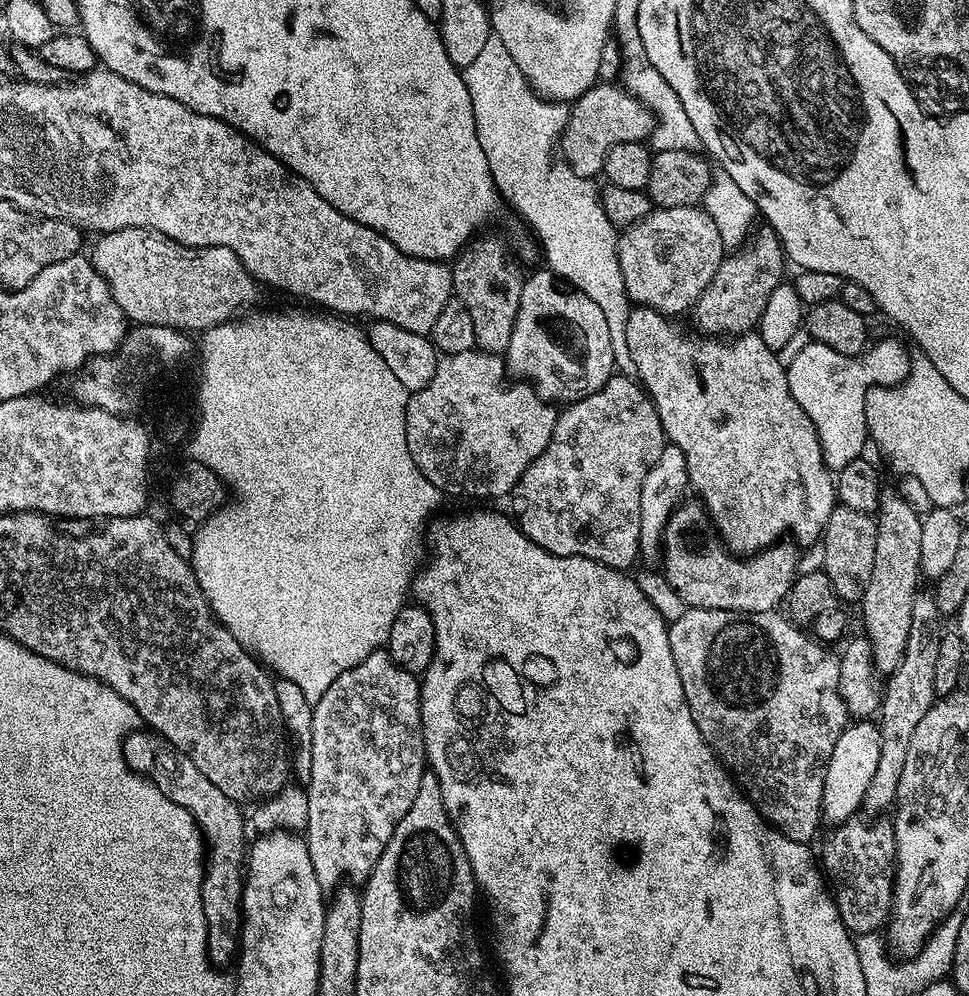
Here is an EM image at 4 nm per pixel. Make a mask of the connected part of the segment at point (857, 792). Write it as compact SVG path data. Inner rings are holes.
M860 718L849 723L838 742L834 742L834 754L830 754L830 762L824 775L820 807L823 819L827 823L829 820L829 825L843 824L845 820L855 817L861 811L866 786L870 786L870 777L878 764L879 745L880 729L868 718Z

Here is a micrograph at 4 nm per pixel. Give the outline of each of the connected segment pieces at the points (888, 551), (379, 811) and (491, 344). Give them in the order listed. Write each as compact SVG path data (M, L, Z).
M884 494L881 495L875 517L874 570L870 570L870 582L864 587L864 596L858 601L858 608L864 615L863 635L872 648L872 661L876 671L890 674L896 669L906 650L906 638L910 638L910 617L918 591L916 583L922 580L922 516L899 494Z
M387 651L371 652L358 666L338 674L330 690L312 706L312 761L308 793L306 839L314 874L323 890L335 890L345 882L363 885L374 870L390 834L406 810L414 806L418 786L426 774L424 735L420 717L420 680L393 662Z
M483 236L465 244L455 257L451 265L452 291L455 299L468 308L470 322L474 324L476 348L482 352L504 354L508 351L525 277L520 276L519 270L511 264L512 256L498 237Z

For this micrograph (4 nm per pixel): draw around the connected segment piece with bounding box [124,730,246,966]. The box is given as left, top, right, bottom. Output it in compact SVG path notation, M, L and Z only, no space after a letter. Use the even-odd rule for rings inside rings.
M137 730L129 732L124 737L124 761L133 772L151 780L154 787L162 790L162 794L166 798L170 798L170 802L174 802L188 811L196 819L196 824L201 832L204 833L206 863L200 893L202 894L202 915L204 923L208 926L208 959L216 966L224 966L220 964L228 964L231 960L233 963L238 956L238 937L242 923L244 898L244 873L246 871L246 840L244 844L246 816L245 813L244 816L240 813L243 812L241 805L237 804L235 800L226 798L226 794L222 794L222 790L218 790L218 786L214 786L214 782L210 782L210 778L206 778L206 774L202 774L202 770L198 770L198 766L194 766L194 762L190 762L190 758L182 755L169 740L163 740L151 731Z

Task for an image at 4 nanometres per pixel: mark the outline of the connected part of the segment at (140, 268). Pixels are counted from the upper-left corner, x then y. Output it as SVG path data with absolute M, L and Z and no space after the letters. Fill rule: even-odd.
M119 228L103 233L97 240L100 241L90 251L92 264L133 325L170 326L185 334L200 334L205 328L227 324L241 310L251 309L256 300L258 281L242 266L238 254L234 254L234 250L226 250L226 246L191 248L153 228Z

